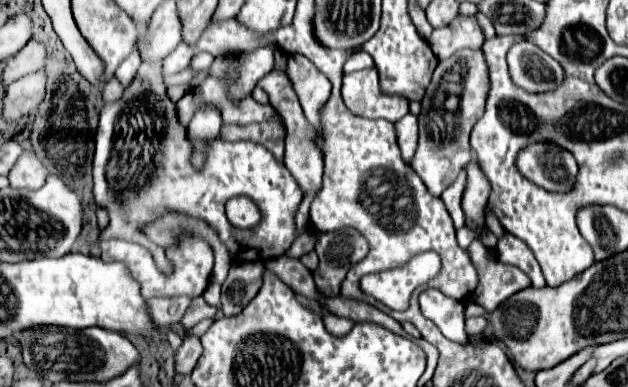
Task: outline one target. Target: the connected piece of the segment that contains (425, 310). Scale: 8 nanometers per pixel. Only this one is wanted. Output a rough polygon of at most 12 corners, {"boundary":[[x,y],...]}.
{"boundary":[[430,288],[420,294],[422,314],[446,338],[466,342],[464,304]]}

